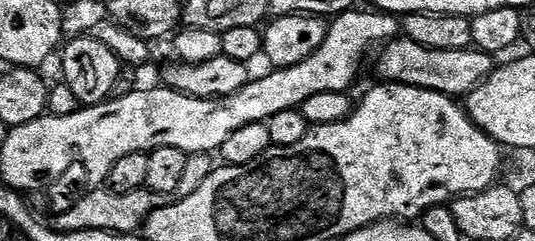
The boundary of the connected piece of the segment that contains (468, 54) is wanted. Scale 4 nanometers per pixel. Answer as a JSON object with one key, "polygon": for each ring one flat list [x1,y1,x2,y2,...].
{"polygon":[[399,36,381,47,378,74,383,83,415,86,421,90,440,92,455,100,472,93,496,69,496,58,483,50,471,48,460,52,443,52,441,48,424,48,408,37]]}

